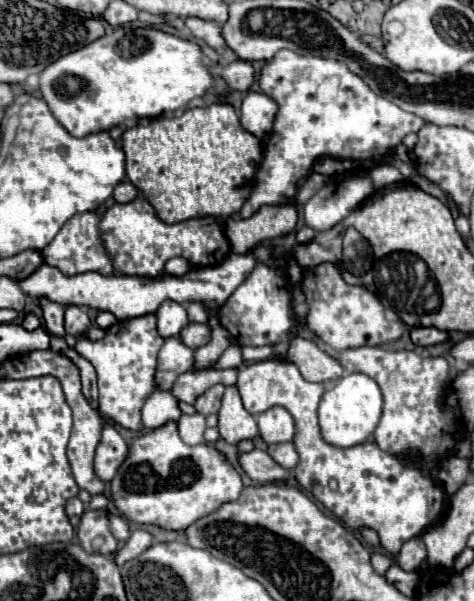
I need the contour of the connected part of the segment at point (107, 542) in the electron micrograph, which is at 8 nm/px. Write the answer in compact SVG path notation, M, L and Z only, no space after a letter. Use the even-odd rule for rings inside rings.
M86 508L84 514L82 514L82 520L80 520L80 526L78 526L78 538L80 538L80 544L82 544L82 548L86 552L94 552L92 542L96 538L104 538L102 546L98 548L100 554L106 550L108 556L110 556L110 554L114 554L118 550L118 542L110 532L110 522L108 522L106 510Z

